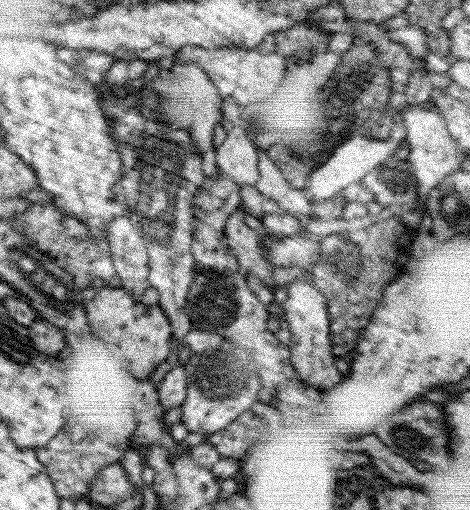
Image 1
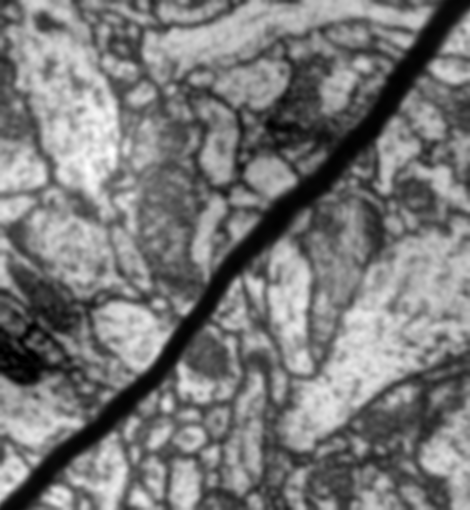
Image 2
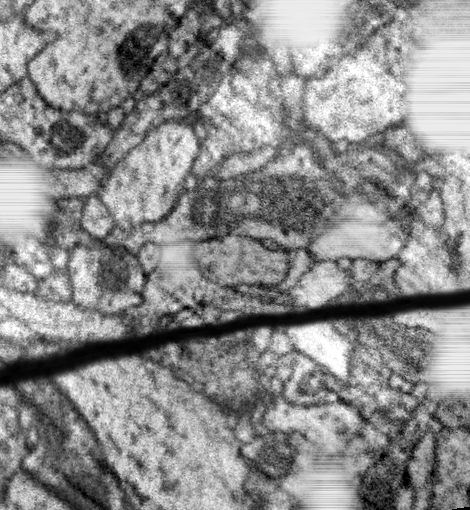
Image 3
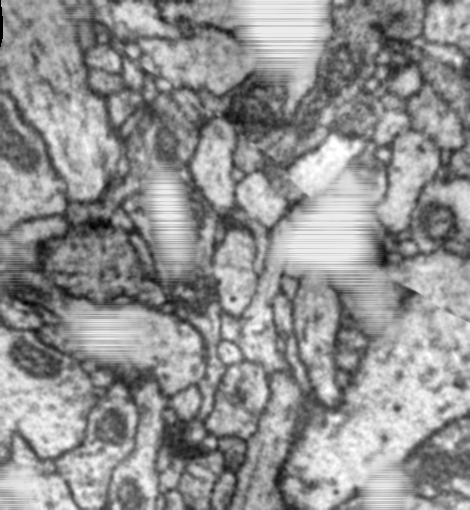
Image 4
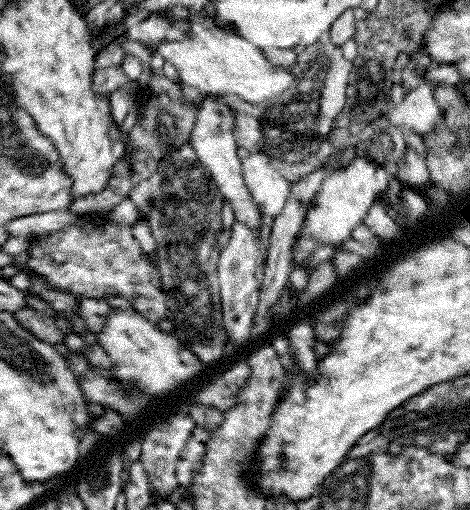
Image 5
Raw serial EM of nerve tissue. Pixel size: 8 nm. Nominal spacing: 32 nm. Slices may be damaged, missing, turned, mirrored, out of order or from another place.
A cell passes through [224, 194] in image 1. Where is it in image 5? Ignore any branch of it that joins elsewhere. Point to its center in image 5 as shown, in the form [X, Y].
[237, 270]

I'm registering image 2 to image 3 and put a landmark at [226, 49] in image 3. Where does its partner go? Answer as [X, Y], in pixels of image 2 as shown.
[17, 270]

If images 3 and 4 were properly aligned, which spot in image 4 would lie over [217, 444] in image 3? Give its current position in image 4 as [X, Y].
[415, 273]

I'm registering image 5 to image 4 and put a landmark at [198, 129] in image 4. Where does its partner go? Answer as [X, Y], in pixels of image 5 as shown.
[192, 101]

